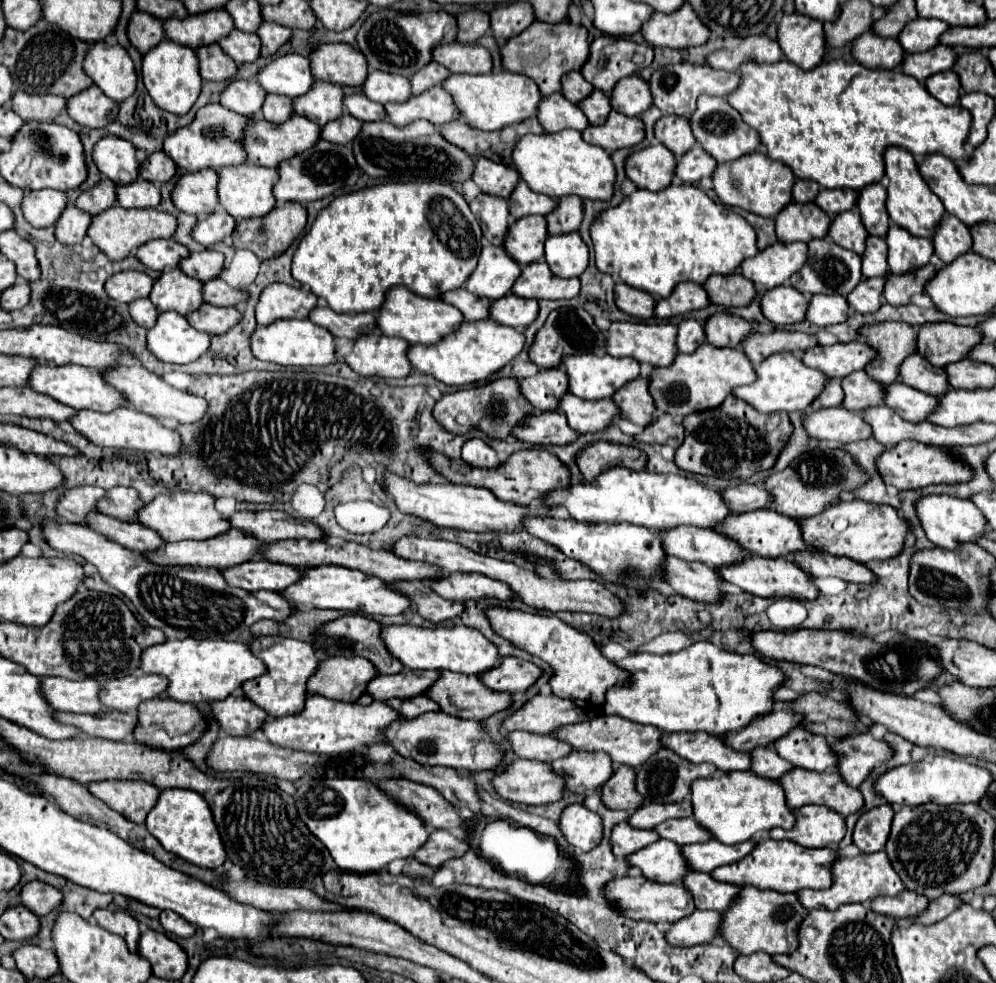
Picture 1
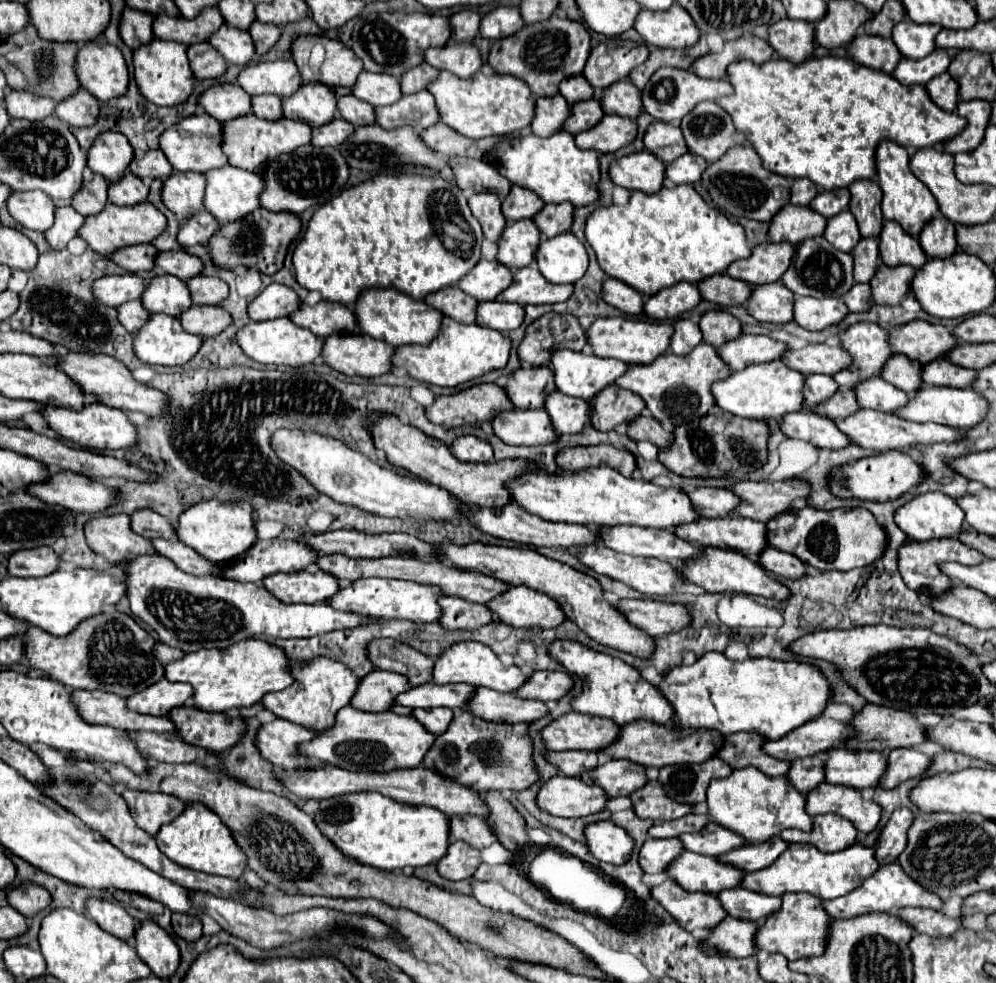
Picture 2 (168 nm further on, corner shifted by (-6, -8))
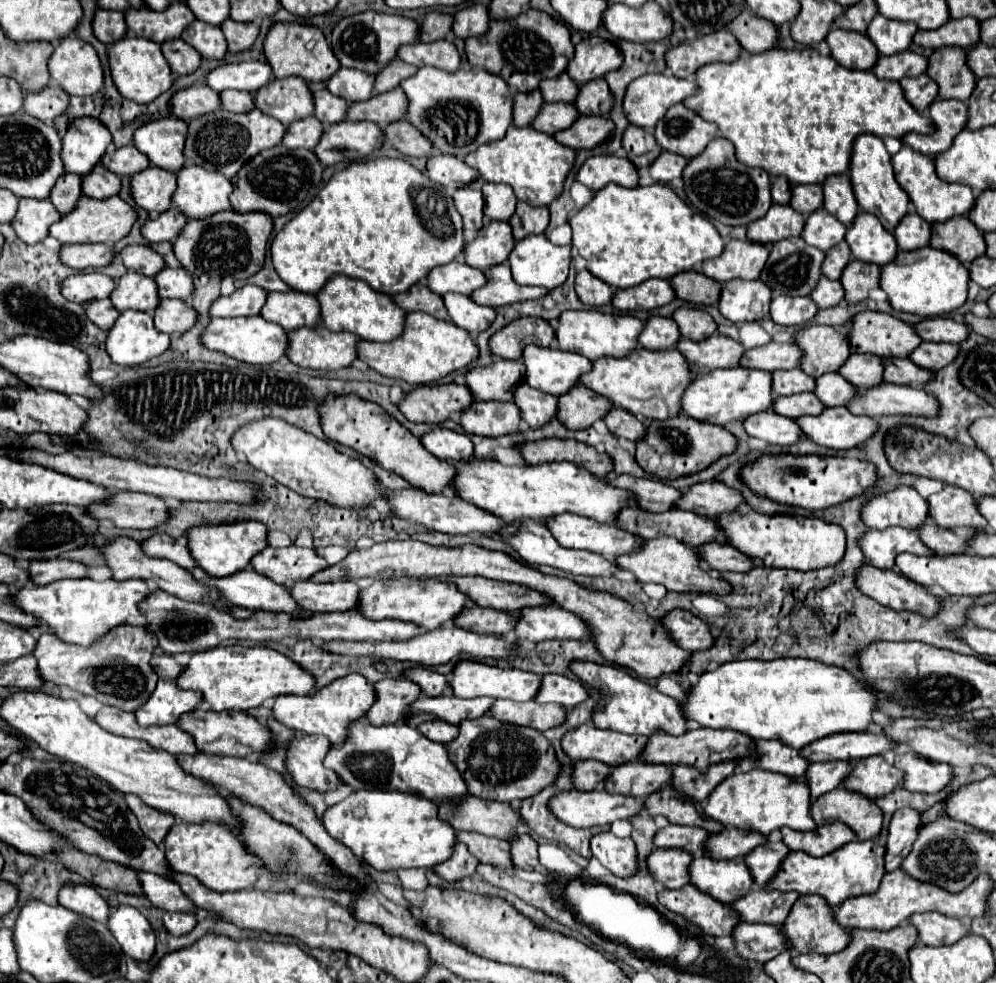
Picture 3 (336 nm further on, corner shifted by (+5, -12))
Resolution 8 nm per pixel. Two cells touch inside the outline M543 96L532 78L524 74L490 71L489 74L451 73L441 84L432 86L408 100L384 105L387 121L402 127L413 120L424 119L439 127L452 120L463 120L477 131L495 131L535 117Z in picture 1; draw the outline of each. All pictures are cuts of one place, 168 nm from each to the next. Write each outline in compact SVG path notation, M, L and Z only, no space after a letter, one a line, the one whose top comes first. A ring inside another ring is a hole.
M506 69L490 71L489 74L451 73L439 86L452 97L461 119L477 131L500 130L535 117L540 99L543 98L532 78Z
M439 85L432 86L408 100L384 105L387 121L402 127L413 120L424 119L439 127L452 120L462 120L459 111L453 105L452 97Z

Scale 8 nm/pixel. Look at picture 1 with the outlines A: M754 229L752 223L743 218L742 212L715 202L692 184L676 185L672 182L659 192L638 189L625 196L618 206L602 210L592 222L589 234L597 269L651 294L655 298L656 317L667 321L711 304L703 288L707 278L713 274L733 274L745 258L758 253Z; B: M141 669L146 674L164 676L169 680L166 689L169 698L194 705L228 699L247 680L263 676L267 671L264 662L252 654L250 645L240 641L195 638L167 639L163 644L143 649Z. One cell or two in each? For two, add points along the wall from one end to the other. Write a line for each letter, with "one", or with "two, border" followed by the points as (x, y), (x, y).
A: two, border (702, 285), (690, 280), (680, 281), (667, 296), (655, 299)
B: one

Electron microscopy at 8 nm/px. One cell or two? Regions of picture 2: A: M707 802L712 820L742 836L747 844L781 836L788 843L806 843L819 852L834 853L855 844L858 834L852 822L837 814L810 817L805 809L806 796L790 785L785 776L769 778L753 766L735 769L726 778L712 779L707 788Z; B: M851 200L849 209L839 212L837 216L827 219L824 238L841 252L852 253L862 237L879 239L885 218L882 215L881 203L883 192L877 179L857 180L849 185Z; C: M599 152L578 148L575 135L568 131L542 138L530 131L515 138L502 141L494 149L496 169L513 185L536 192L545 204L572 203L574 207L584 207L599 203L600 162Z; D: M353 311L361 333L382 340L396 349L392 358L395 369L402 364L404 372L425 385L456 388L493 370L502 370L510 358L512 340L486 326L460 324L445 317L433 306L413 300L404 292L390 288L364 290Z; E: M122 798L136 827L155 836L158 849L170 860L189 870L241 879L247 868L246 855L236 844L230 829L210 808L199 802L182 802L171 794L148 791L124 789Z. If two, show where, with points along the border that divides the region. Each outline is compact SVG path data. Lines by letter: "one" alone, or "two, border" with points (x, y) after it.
A: two, border (813, 817), (812, 826), (809, 831), (787, 828), (779, 835)
B: two, border (849, 209), (857, 221), (858, 230), (862, 236)
C: one
D: two, border (445, 317), (441, 320), (437, 334), (429, 343), (425, 345), (408, 343), (395, 348)
E: two, border (185, 803), (173, 820), (164, 823), (155, 835)

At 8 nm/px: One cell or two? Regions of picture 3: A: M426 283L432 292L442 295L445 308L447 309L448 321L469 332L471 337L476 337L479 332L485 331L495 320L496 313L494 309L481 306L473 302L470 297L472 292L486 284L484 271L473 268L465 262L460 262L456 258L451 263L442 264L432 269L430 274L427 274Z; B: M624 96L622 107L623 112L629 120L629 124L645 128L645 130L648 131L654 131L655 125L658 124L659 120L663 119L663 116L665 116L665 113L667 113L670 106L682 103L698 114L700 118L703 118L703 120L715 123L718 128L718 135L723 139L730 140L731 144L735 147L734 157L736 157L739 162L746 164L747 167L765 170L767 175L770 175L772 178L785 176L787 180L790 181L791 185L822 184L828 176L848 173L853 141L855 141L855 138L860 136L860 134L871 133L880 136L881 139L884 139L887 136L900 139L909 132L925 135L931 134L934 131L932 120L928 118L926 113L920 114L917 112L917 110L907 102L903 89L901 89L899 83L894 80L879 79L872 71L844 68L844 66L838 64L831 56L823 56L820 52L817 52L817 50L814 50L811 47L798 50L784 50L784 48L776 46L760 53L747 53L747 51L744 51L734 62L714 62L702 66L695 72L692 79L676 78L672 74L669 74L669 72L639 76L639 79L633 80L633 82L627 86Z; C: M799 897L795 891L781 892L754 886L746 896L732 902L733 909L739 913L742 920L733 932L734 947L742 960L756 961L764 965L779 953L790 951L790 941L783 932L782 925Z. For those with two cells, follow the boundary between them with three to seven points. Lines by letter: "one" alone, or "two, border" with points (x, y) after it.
A: two, border (442, 295), (450, 291), (469, 297)
B: two, border (693, 78), (696, 90), (682, 103)
C: two, border (742, 922), (770, 923), (781, 927)

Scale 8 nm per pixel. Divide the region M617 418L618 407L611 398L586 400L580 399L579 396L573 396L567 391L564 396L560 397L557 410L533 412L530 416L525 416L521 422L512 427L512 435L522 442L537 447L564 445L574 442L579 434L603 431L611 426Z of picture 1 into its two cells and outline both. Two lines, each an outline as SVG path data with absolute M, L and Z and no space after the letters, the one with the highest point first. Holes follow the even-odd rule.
M569 391L560 397L557 410L564 414L572 431L579 434L603 431L618 418L618 407L611 398L586 400Z
M551 410L525 416L512 427L512 435L532 446L545 448L549 445L570 444L579 433L572 431L562 412Z

